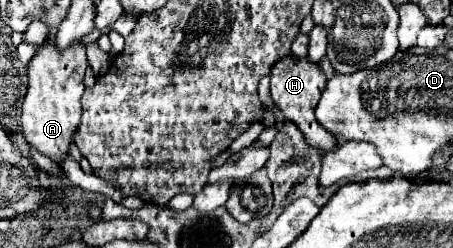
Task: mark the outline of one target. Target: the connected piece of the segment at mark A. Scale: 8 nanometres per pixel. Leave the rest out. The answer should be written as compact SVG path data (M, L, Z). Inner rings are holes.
M74 43L70 49L60 53L56 45L40 47L32 61L28 63L28 93L22 105L22 133L24 139L38 149L42 155L50 157L56 163L68 159L70 145L82 117L80 97L84 93L84 71L88 67L86 49L82 43Z

